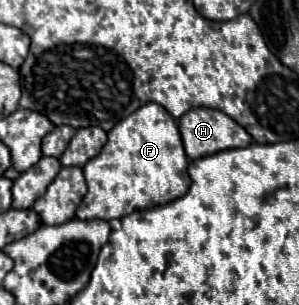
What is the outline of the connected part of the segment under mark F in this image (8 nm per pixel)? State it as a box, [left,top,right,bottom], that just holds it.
[76,103,190,219]

